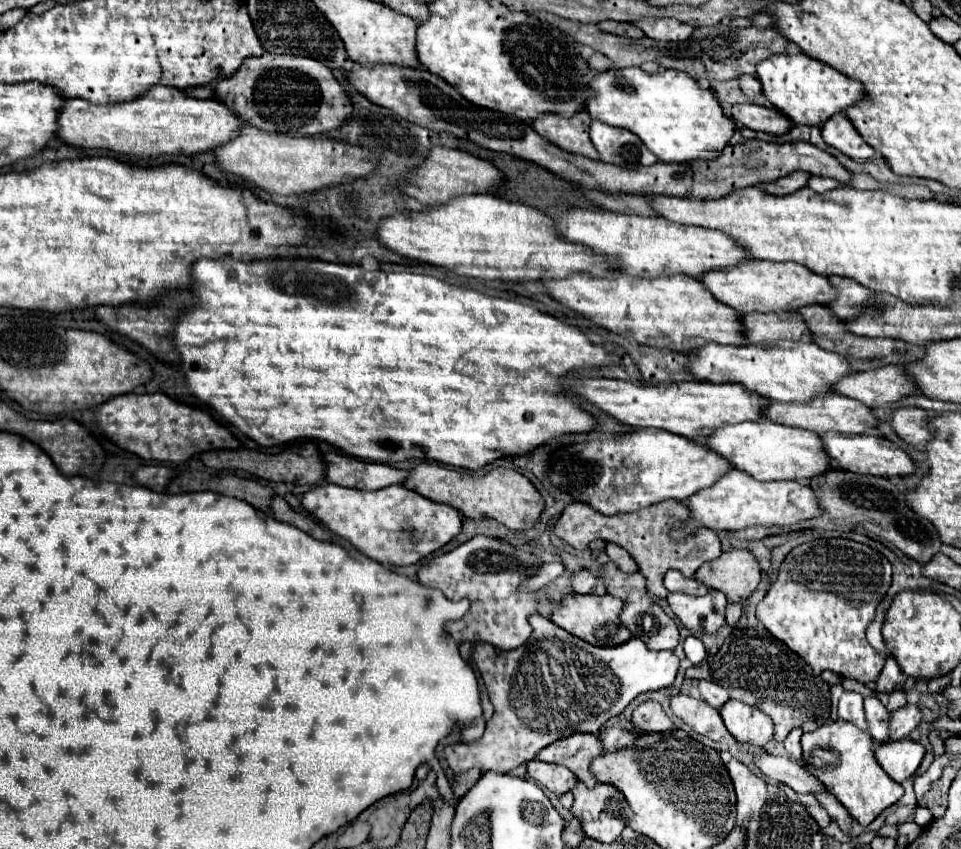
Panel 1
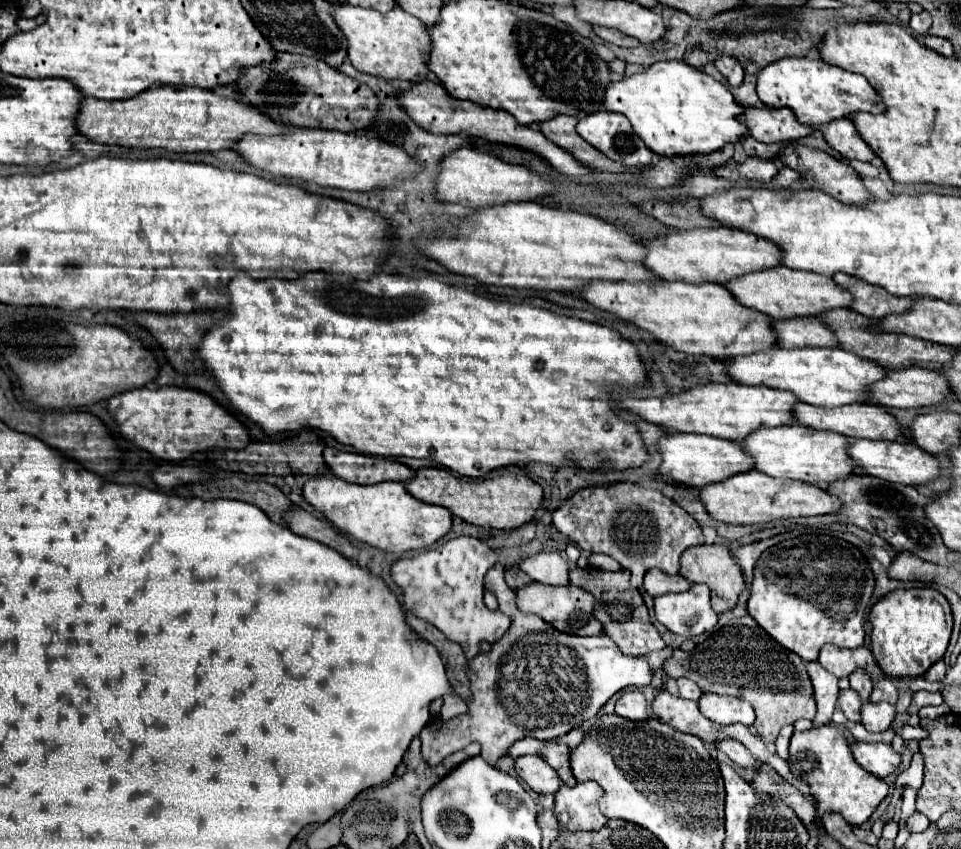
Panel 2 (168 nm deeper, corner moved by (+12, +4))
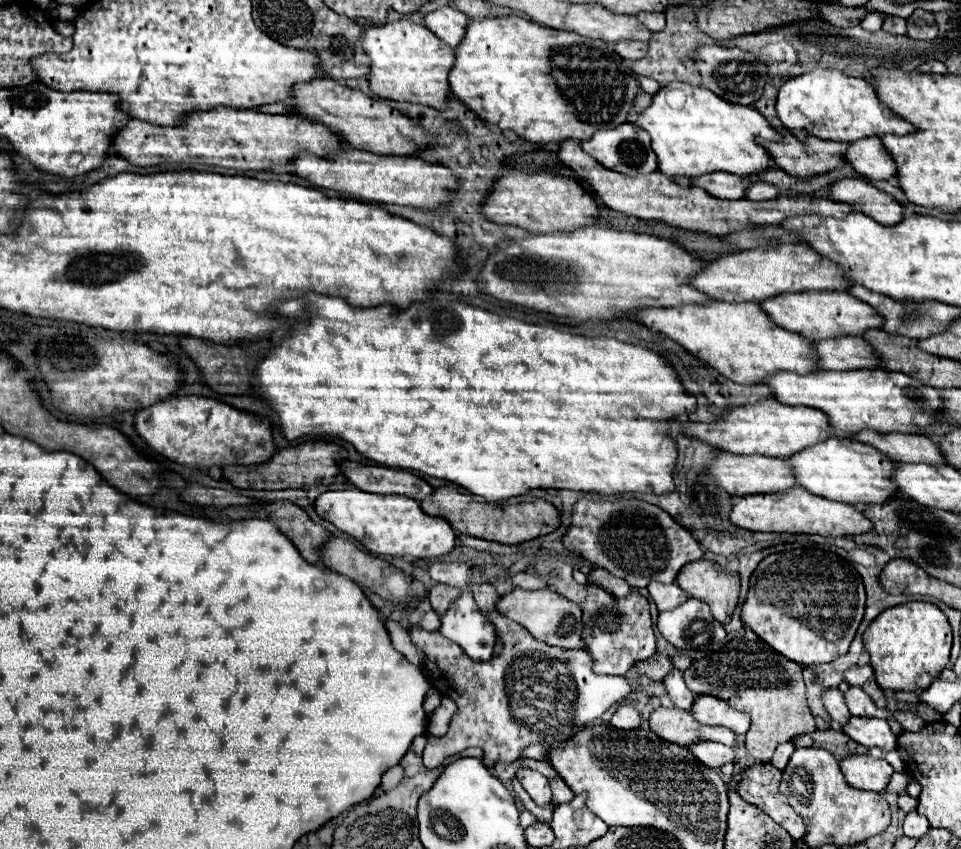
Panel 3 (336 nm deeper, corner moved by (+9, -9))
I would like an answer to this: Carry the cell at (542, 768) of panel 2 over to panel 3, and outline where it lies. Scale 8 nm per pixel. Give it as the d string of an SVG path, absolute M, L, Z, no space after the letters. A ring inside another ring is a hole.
M519 768L519 770L517 770L517 778L519 778L519 782L523 784L523 788L527 790L527 794L529 794L539 806L545 806L545 804L551 802L549 782L547 782L547 778L541 776L537 770Z

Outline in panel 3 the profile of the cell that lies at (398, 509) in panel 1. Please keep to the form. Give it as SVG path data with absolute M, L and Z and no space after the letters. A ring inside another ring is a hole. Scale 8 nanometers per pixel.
M359 488L329 490L315 502L317 514L335 524L341 532L359 540L371 554L377 556L405 556L435 560L451 552L455 546L455 532L447 520L429 516L421 510L419 502L407 496L369 494Z

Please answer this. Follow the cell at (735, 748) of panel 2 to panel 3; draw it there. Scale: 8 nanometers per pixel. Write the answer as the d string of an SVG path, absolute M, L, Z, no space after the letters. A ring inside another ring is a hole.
M697 740L693 744L687 746L689 752L701 760L701 764L717 770L721 768L725 762L733 762L735 756L733 756L733 750L725 744L717 744L717 742L711 742L711 740Z

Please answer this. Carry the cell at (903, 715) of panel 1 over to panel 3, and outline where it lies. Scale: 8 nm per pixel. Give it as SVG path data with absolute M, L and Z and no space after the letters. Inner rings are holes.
M851 716L849 722L841 726L841 730L865 748L877 746L881 750L893 750L897 746L897 736L891 732L887 720Z

